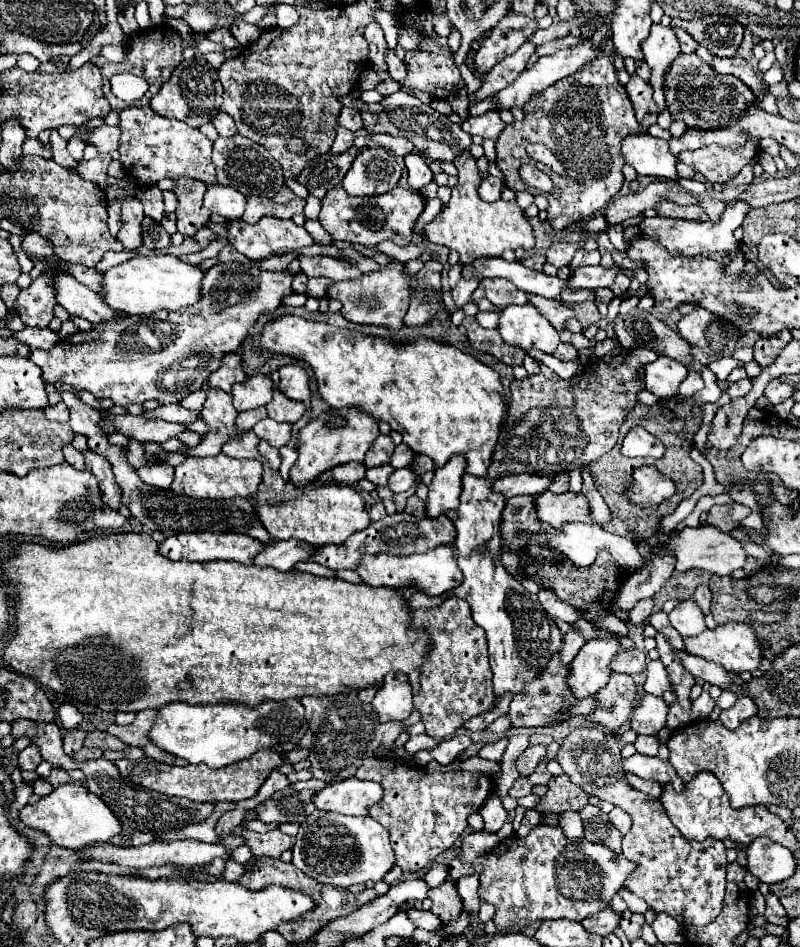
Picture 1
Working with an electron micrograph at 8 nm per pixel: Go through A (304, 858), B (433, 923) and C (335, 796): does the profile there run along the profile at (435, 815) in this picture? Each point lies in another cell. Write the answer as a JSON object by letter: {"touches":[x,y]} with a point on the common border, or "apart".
{"A":{"touches":[388,836]},"B":"apart","C":{"touches":[374,782]}}

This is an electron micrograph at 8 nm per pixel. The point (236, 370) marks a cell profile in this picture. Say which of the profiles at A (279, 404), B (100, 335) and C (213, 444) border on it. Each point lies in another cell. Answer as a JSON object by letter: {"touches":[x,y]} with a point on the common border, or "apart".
{"A":"apart","B":{"touches":[219,366]},"C":{"touches":[218,389]}}

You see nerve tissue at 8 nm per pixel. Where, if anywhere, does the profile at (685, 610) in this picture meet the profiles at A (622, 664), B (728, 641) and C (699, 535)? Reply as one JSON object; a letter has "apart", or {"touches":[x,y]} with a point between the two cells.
{"A":"apart","B":{"touches":[695,634]},"C":"apart"}

